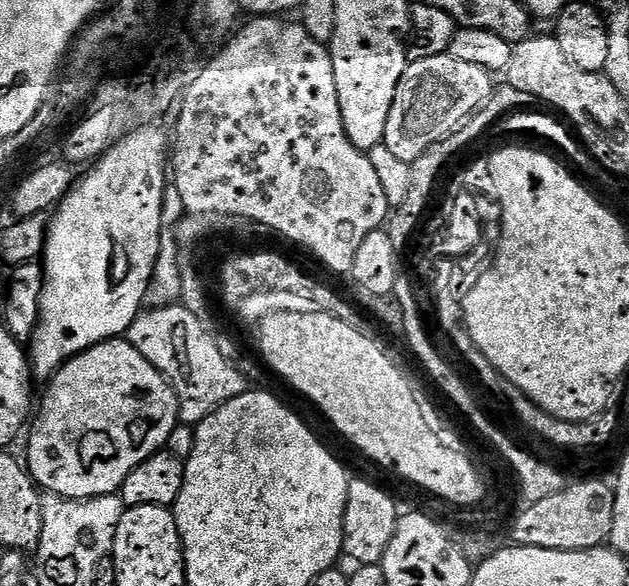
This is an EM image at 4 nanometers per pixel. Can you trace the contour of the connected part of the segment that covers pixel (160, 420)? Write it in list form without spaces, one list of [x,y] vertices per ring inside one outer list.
[[[125,338],[105,340],[102,344],[97,344],[94,348],[88,348],[86,352],[81,352],[77,356],[73,356],[51,377],[47,387],[49,387],[49,389],[45,392],[45,401],[43,401],[42,404],[40,401],[39,411],[36,413],[35,419],[31,424],[31,431],[28,433],[28,436],[30,436],[27,471],[46,493],[54,496],[66,496],[68,500],[96,500],[98,496],[111,496],[120,493],[121,487],[129,475],[132,474],[142,462],[152,456],[156,456],[158,452],[162,451],[162,449],[168,445],[171,434],[179,427],[179,401],[177,399],[177,391],[175,391],[173,385],[165,379],[164,374],[159,370],[155,370],[155,366],[151,366],[151,362],[147,362],[147,358],[143,358],[143,354],[139,354],[139,350],[135,350],[135,346],[131,346],[128,339]]]

